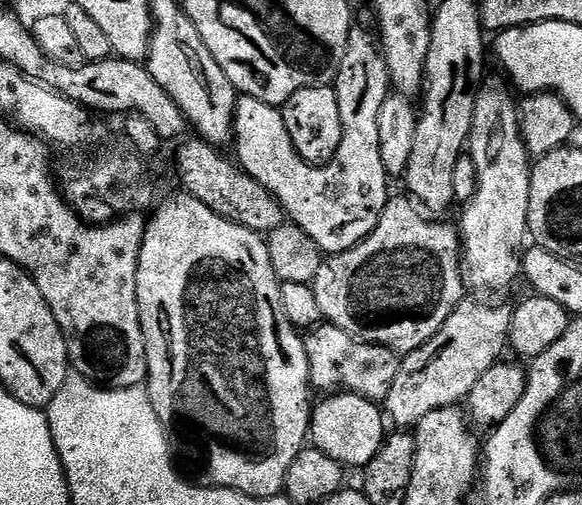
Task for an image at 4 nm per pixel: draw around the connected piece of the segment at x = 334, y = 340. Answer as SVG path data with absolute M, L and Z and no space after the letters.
M329 324L315 326L305 335L304 341L308 352L310 385L315 391L323 390L321 393L329 396L343 390L347 394L359 394L377 403L381 403L388 392L392 392L400 361L400 355L394 350L375 342L362 342L344 332L344 328Z

